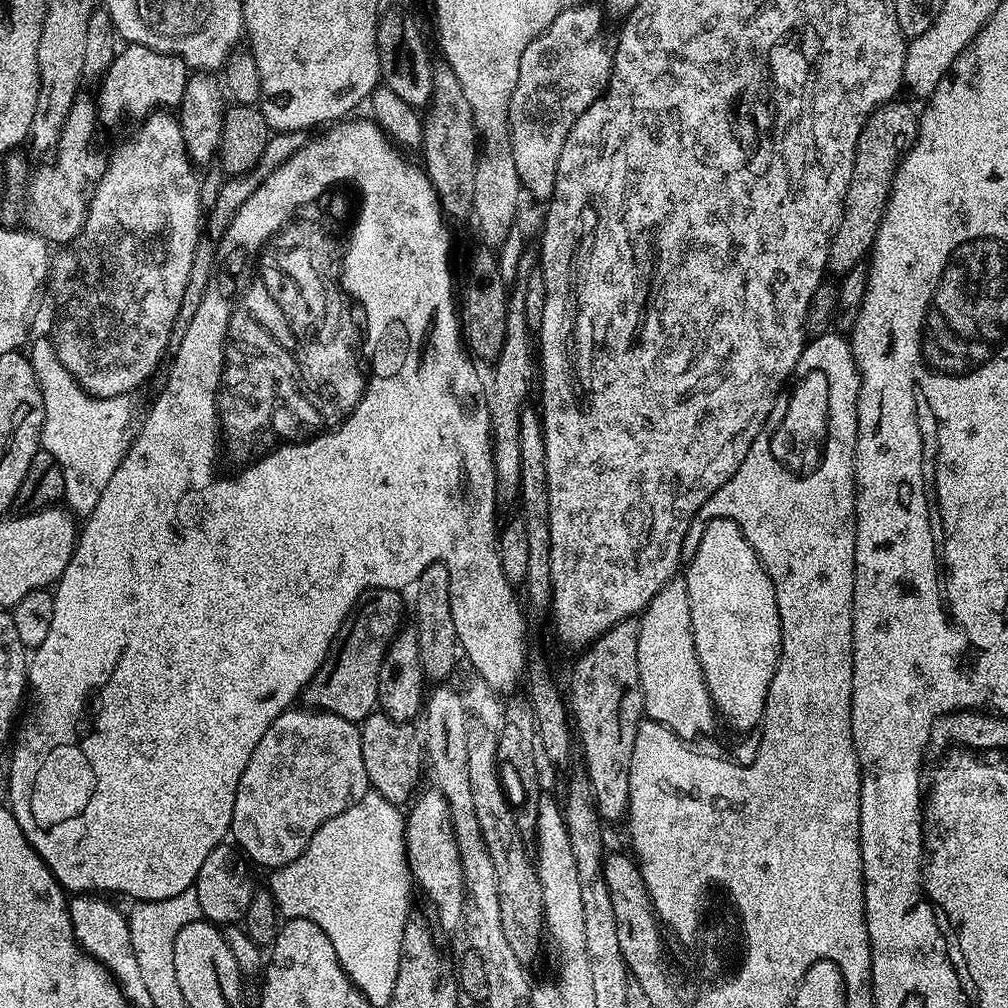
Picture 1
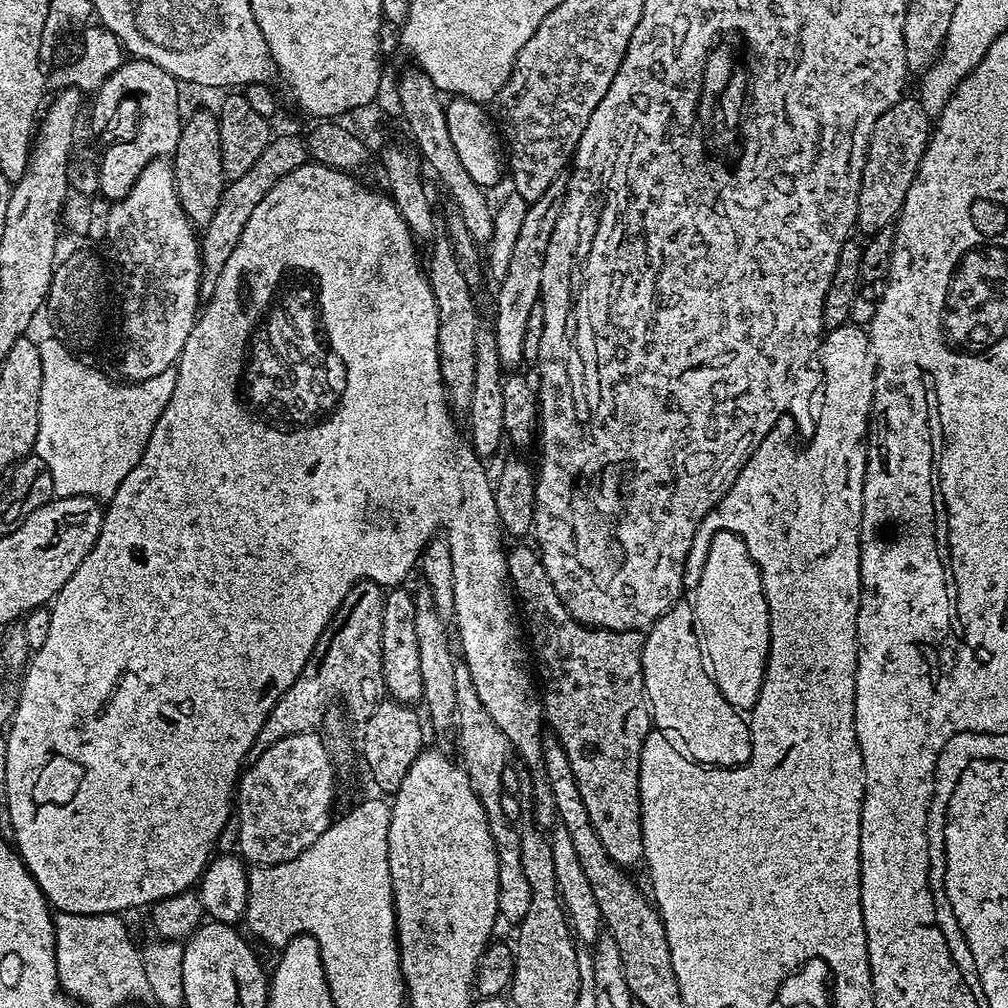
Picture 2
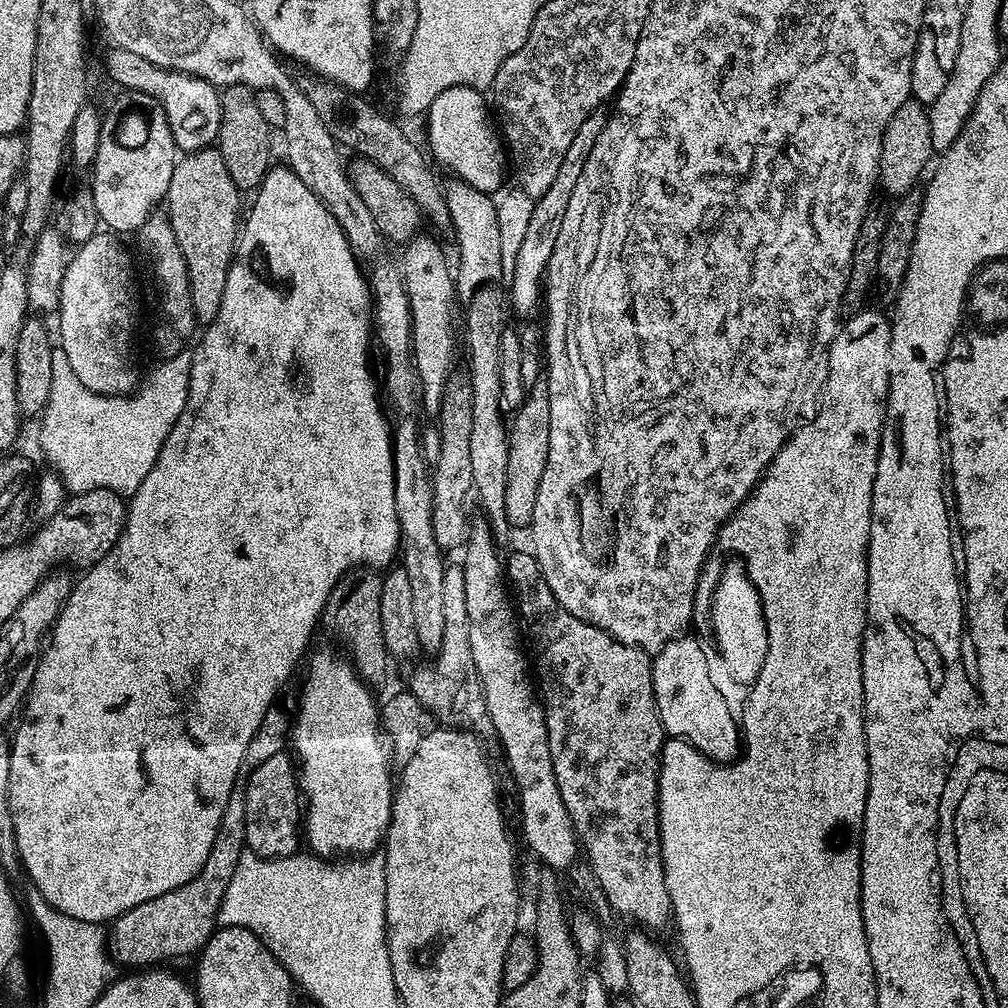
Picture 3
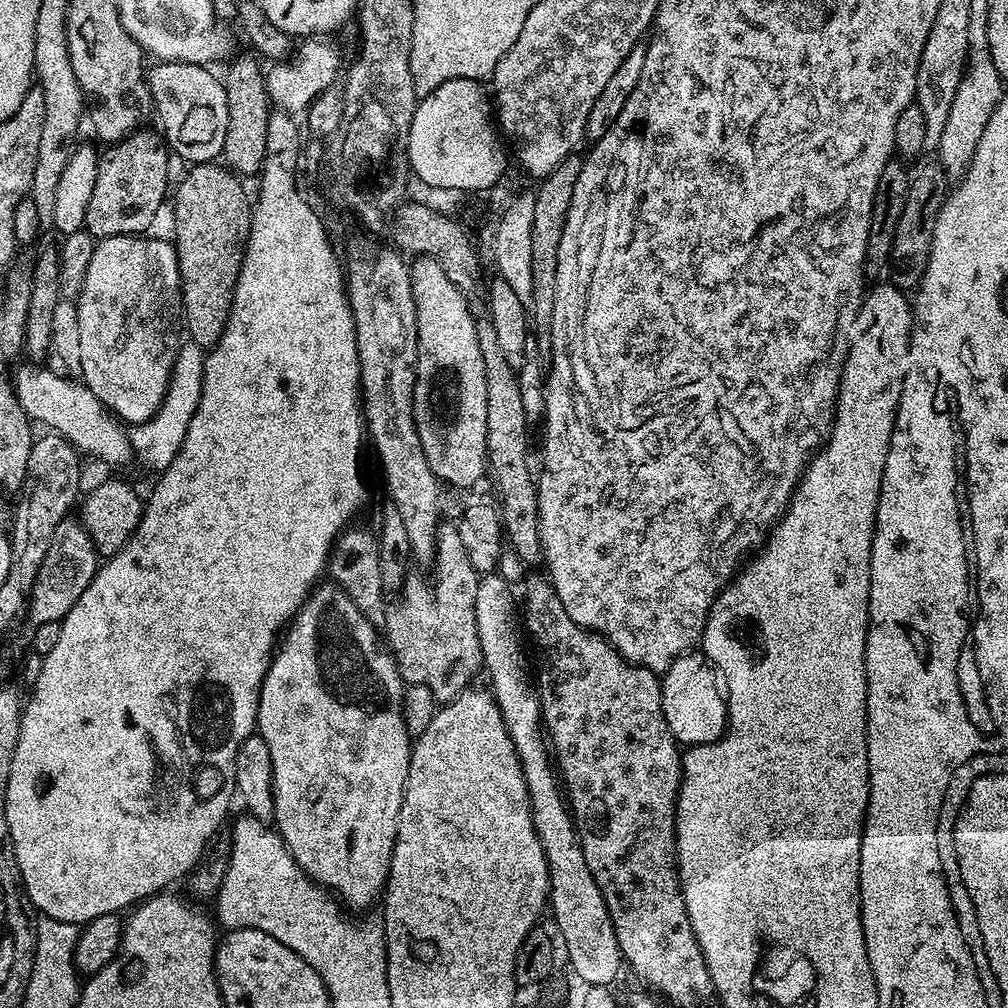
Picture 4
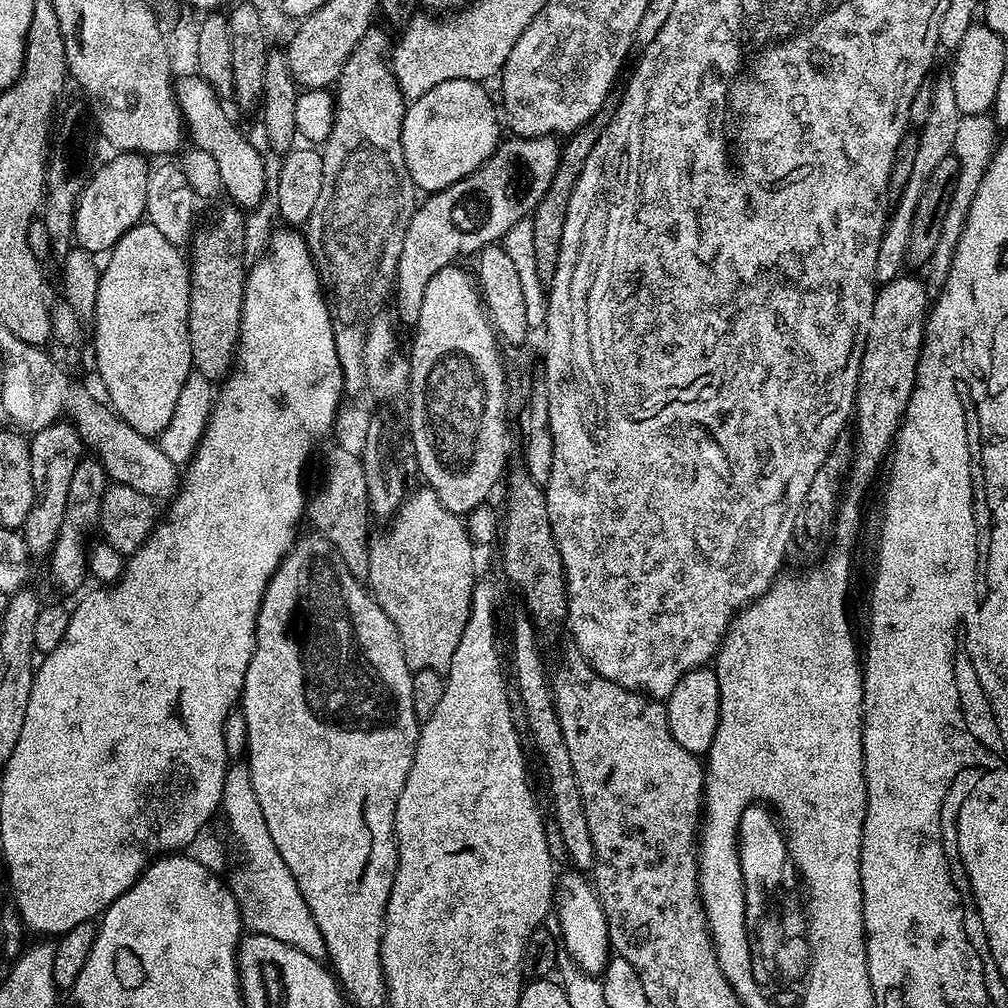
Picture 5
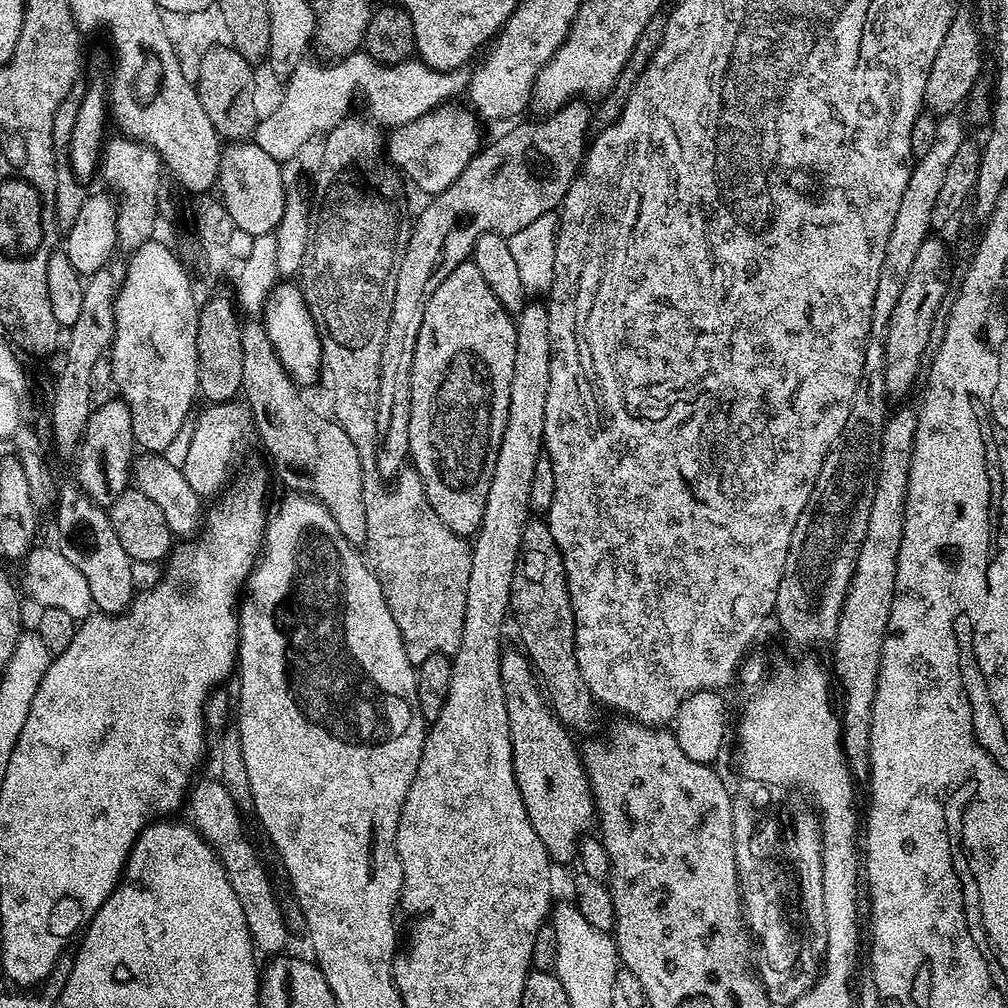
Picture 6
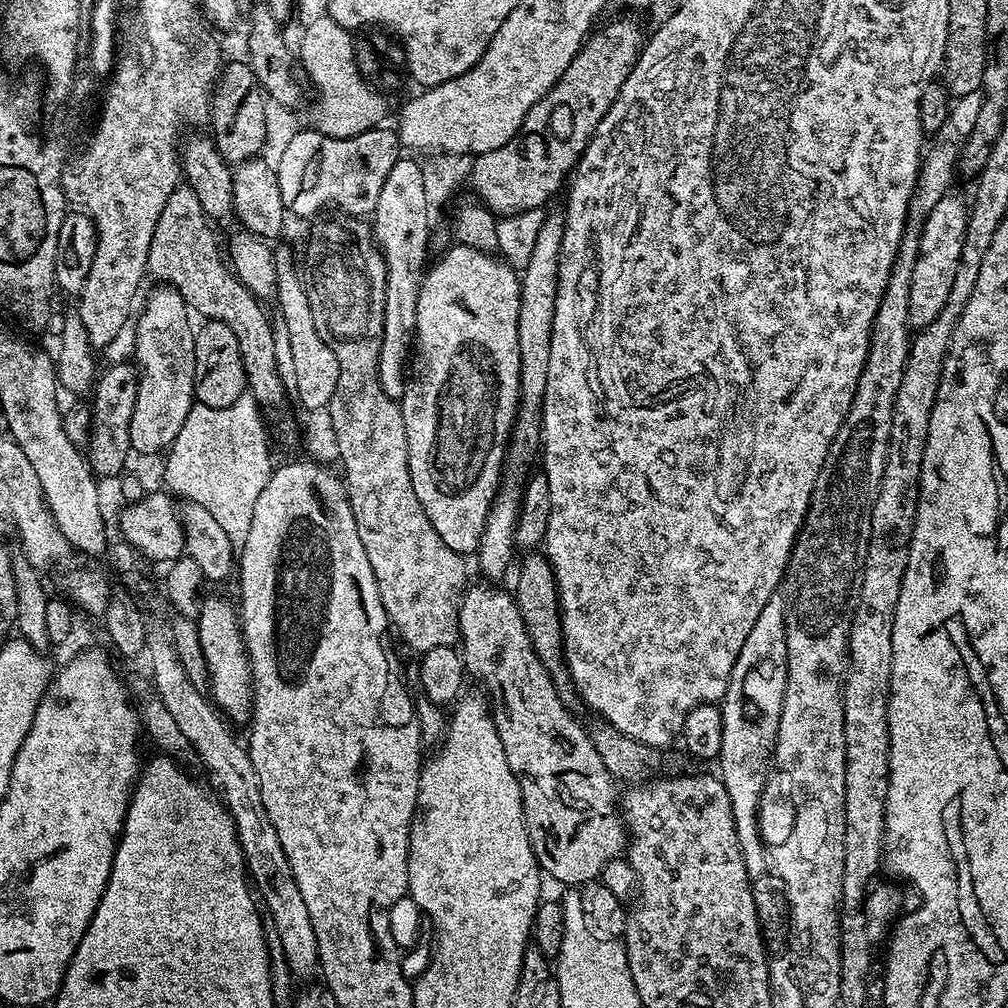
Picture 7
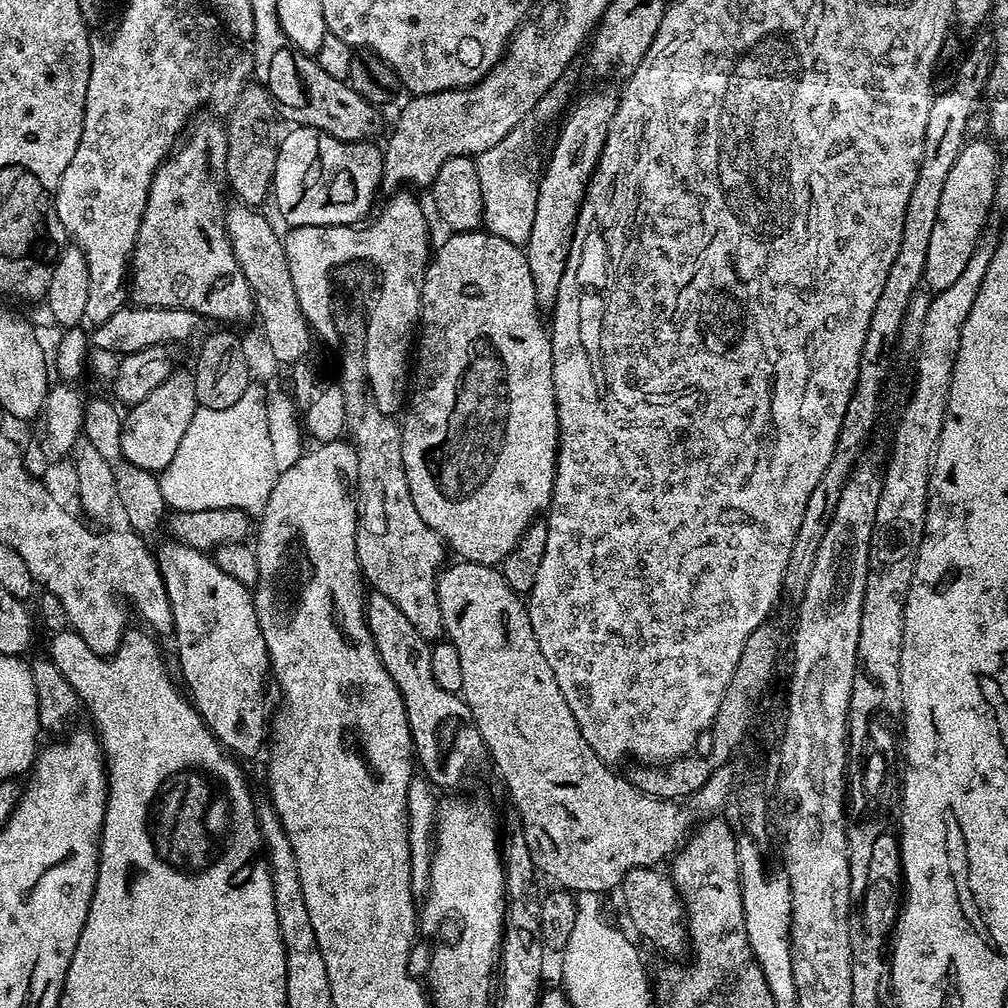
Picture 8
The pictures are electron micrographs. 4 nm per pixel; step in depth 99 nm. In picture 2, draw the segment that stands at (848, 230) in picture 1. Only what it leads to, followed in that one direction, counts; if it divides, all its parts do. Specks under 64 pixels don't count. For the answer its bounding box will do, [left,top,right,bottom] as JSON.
[856,98,928,237]

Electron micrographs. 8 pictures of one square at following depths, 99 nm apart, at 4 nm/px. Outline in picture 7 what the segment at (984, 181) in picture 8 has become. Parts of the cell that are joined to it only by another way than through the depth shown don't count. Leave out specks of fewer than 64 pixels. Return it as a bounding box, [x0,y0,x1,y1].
[910,194,969,330]

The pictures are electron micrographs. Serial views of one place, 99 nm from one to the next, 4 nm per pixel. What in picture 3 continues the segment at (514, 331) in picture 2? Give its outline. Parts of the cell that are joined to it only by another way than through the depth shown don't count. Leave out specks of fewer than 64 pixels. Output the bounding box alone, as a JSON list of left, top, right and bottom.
[506,106,610,316]

